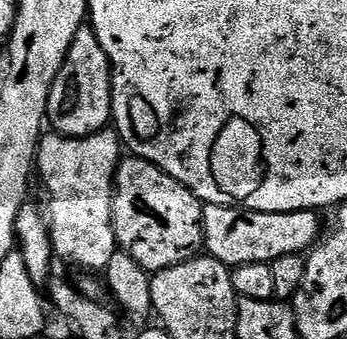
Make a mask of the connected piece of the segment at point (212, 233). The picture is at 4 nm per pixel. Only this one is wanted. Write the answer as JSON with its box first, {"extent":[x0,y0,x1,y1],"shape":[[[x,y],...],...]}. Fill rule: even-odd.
{"extent":[203,205,321,267],"shape":[[[233,205],[203,207],[203,243],[206,252],[228,267],[245,263],[270,263],[285,255],[303,255],[321,236],[318,212],[266,213]]]}

